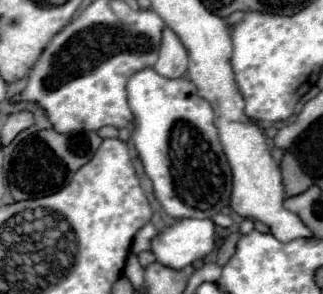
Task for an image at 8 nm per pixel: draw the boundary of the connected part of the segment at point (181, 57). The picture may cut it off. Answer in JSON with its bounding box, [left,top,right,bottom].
[153,28,187,78]

